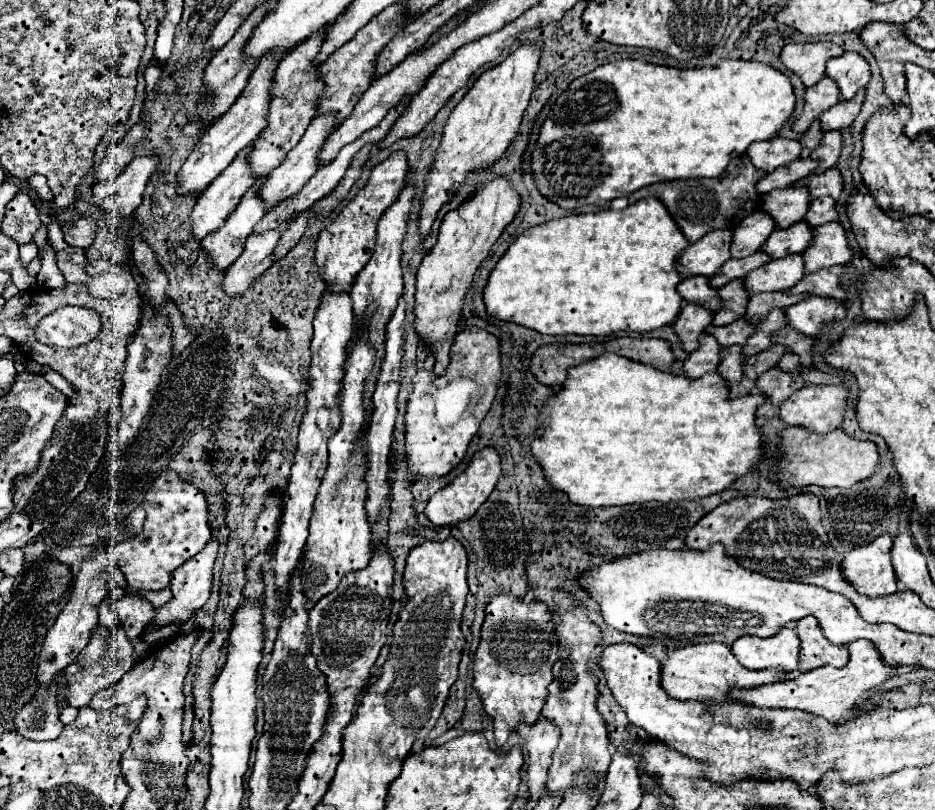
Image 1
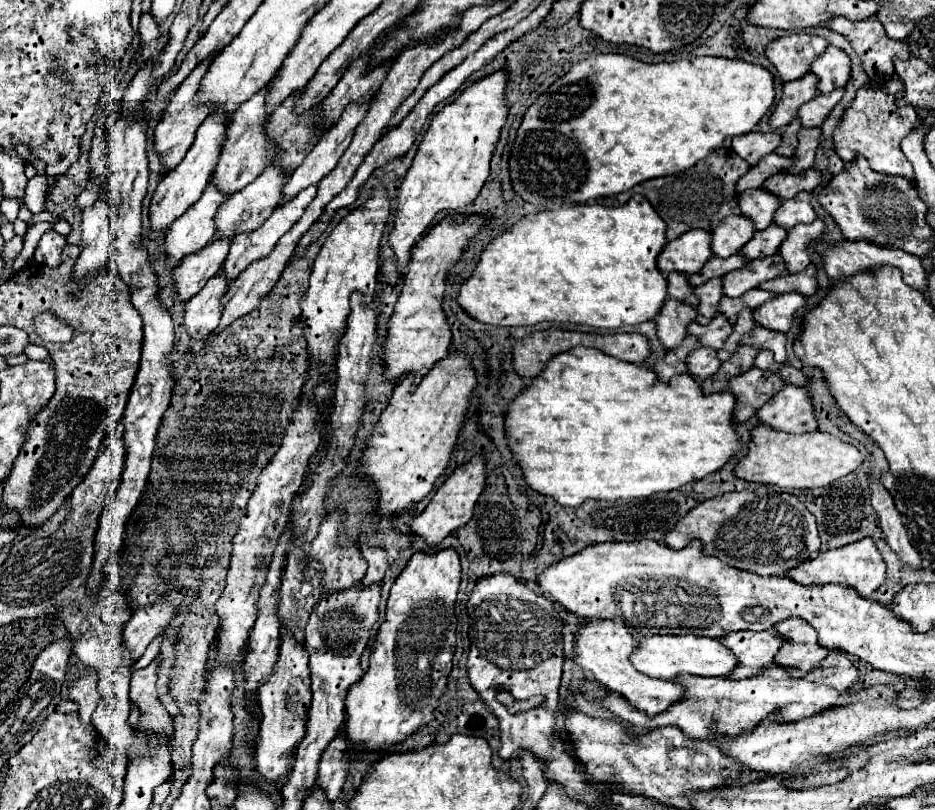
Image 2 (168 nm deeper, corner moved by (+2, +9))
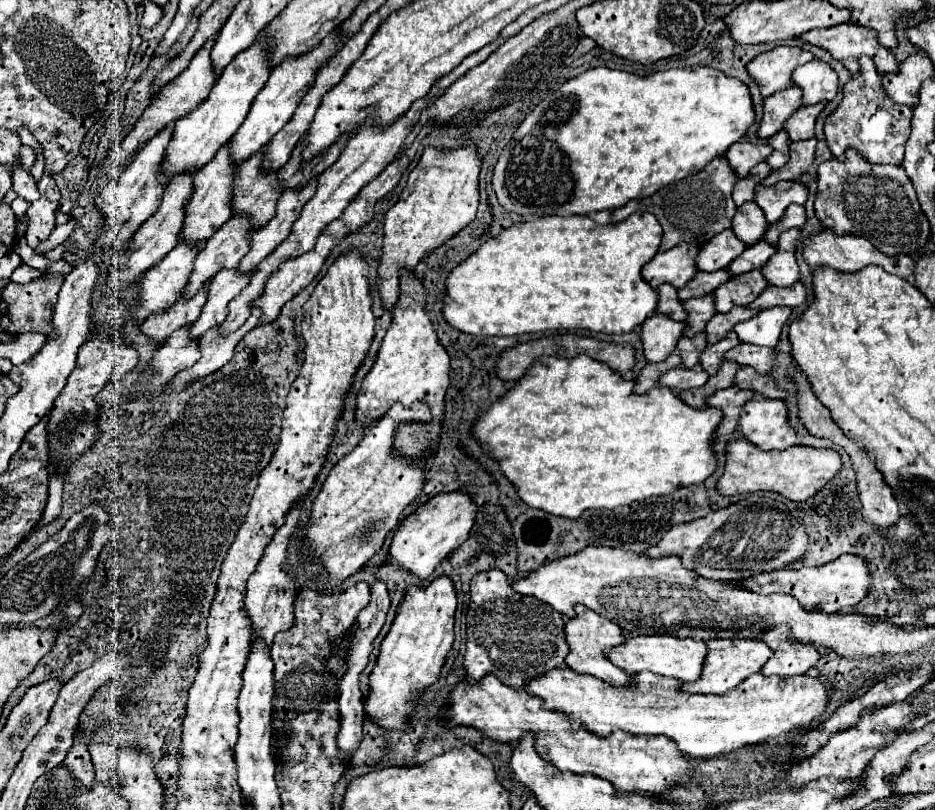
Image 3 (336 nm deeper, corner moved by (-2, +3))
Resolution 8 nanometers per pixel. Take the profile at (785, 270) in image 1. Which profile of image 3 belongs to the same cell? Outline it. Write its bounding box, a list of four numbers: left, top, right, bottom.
[714,270,768,312]

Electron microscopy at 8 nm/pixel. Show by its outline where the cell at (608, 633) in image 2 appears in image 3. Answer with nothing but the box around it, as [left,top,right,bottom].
[564,606,630,686]

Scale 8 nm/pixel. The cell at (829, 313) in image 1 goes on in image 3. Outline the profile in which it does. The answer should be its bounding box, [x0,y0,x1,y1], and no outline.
[734,306,792,348]

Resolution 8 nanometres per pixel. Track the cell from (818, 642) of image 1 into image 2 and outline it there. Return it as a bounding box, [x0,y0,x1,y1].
[776,618,828,672]

